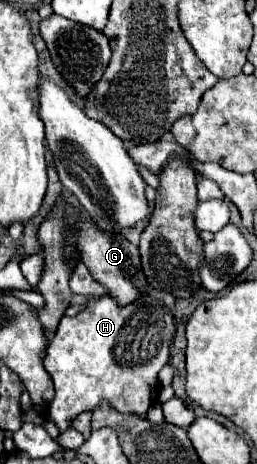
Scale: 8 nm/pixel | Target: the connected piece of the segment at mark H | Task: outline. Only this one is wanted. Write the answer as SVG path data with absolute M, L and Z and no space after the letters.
M102 296L94 300L88 310L60 320L60 326L46 348L44 366L52 376L56 394L50 406L46 406L48 420L52 420L60 432L72 426L72 420L86 410L94 410L94 406L108 402L114 410L122 414L146 414L146 410L154 404L158 396L158 372L170 358L170 340L174 336L174 318L172 312L156 298L140 298L124 308L120 308L110 296Z

